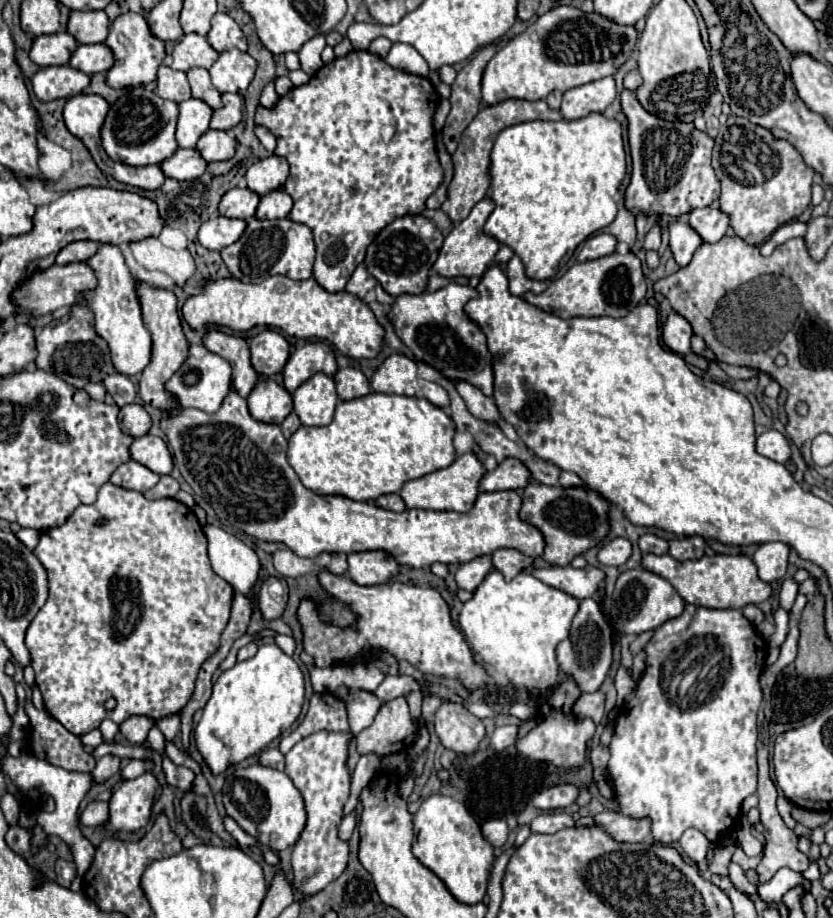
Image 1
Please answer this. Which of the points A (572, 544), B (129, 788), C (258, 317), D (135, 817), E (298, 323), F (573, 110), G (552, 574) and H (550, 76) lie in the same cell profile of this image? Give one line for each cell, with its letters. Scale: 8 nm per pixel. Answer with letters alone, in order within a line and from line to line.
A
B D
C E
F
G
H

